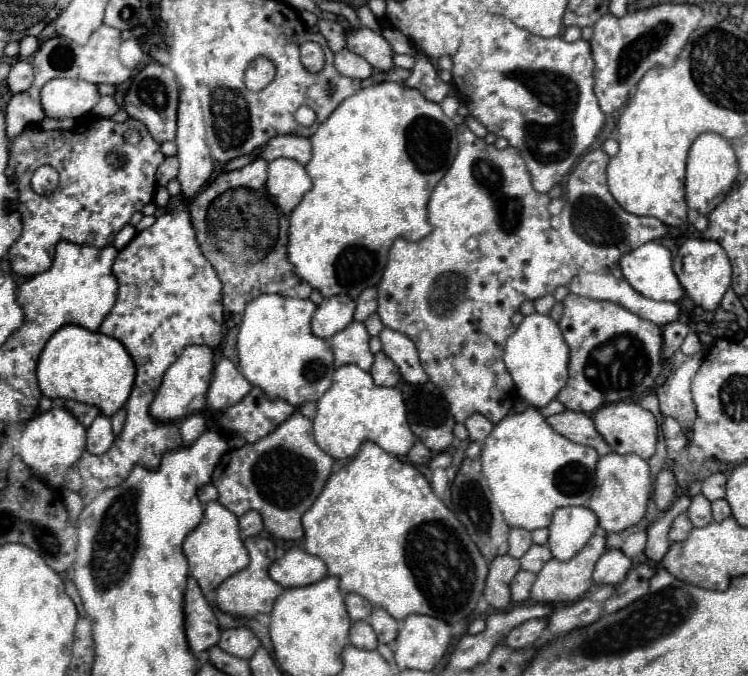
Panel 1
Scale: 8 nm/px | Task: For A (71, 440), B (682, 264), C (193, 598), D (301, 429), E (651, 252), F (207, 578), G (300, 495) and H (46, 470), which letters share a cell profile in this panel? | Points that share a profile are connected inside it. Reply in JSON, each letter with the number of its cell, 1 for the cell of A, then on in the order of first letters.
{"A":1,"B":2,"C":3,"D":4,"E":5,"F":6,"G":4,"H":1}

